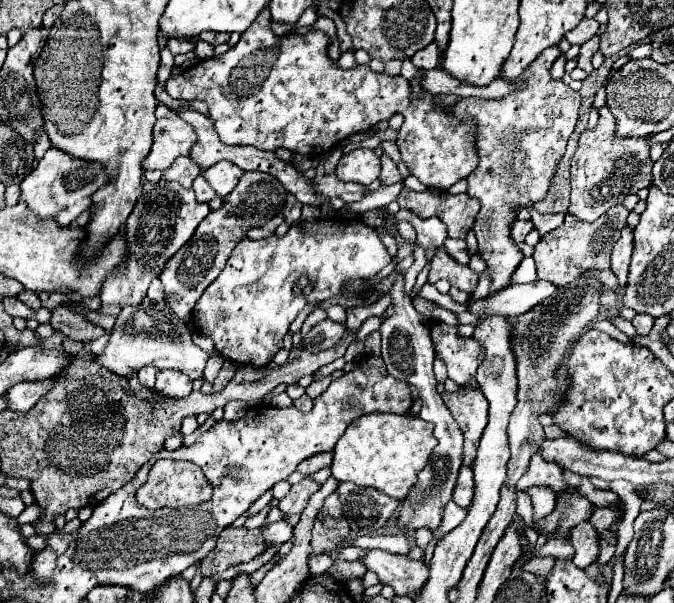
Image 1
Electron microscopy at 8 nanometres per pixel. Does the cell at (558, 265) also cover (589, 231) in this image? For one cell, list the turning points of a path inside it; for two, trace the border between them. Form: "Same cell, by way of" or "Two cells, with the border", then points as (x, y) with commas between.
Same cell, by way of (572, 250)

